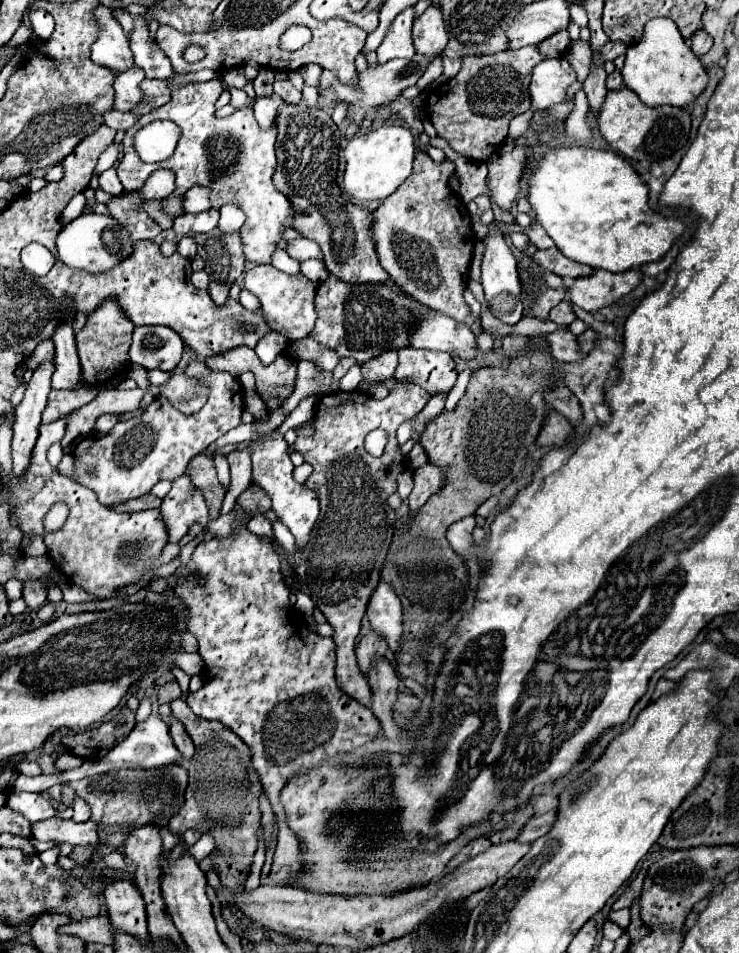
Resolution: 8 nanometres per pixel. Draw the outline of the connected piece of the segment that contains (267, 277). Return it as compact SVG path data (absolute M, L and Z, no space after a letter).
M254 265L244 273L244 287L254 293L264 311L266 325L284 335L288 341L298 341L310 335L316 323L316 309L314 309L314 295L316 295L316 285L308 281L302 273L298 275L286 275L278 271L272 265Z

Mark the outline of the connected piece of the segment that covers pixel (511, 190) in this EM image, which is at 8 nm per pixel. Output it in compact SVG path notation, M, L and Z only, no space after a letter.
M516 147L510 153L498 151L488 157L488 189L490 199L496 201L504 211L510 211L512 201L520 191L520 177L526 167L528 147Z

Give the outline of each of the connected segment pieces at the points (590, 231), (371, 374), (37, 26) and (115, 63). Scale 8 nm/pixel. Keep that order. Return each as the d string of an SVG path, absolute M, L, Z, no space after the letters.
M578 145L546 149L536 167L530 169L526 199L536 215L536 223L544 227L560 253L572 261L590 265L592 269L622 273L650 261L658 261L668 253L674 239L684 231L684 223L680 219L650 211L646 183L630 167L630 163L614 151Z
M388 351L388 353L380 353L380 357L374 357L372 361L366 361L362 365L364 369L364 381L384 381L390 379L394 375L394 369L398 365L398 355L396 351Z
M36 9L29 13L31 23L33 23L34 32L41 39L48 39L54 31L54 19L43 9Z
M98 5L94 9L94 19L98 23L98 37L92 43L92 61L110 67L116 73L124 73L134 67L128 37L124 29L120 29L120 23L114 19L112 9Z

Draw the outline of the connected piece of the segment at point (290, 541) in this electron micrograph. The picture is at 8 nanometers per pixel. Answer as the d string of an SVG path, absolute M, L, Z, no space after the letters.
M277 519L273 523L273 533L275 540L277 538L277 542L283 546L285 551L288 554L293 555L296 550L295 538L290 533L289 529L280 521L280 519Z

